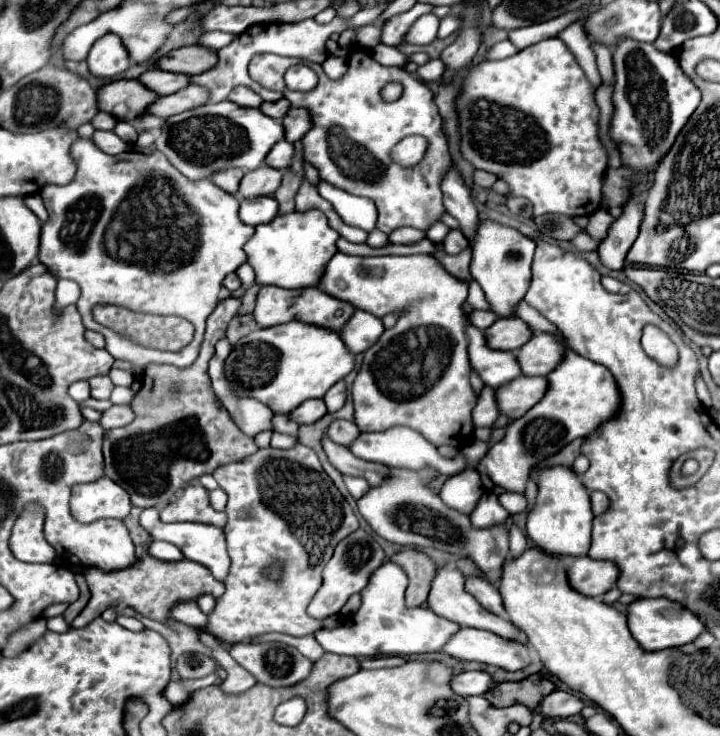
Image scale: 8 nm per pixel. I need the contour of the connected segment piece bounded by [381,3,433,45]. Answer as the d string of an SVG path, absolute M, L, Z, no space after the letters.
M417 3L411 11L401 13L397 17L393 17L391 21L387 21L381 31L383 31L383 43L385 45L405 45L407 43L407 33L411 29L411 25L421 17L433 11L433 5L429 3Z

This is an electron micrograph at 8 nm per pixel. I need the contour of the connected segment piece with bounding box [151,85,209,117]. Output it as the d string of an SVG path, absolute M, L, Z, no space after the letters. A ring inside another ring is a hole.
M189 85L183 91L167 97L159 97L159 103L151 107L153 115L159 117L171 117L175 113L183 113L189 109L195 109L199 105L205 105L209 101L209 91L201 85Z

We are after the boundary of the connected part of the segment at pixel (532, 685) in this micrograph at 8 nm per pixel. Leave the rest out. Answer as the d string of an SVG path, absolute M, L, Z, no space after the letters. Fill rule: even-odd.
M531 675L519 683L497 683L485 695L485 699L489 699L489 703L495 707L509 707L521 703L535 709L551 691L555 691L555 683L541 675Z

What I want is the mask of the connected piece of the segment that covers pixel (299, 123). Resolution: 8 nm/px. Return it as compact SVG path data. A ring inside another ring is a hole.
M293 107L285 119L283 119L283 125L287 127L287 141L289 143L295 143L299 141L301 137L305 137L305 133L311 129L311 113L303 107Z

